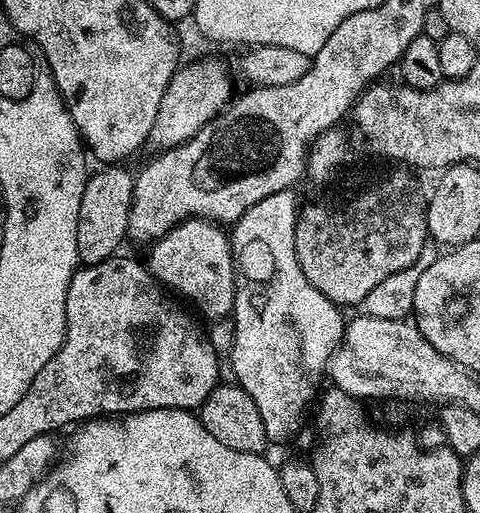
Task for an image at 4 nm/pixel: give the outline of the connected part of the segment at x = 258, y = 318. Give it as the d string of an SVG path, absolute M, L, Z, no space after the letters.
M292 191L276 192L265 199L263 211L265 216L256 216L256 211L250 210L245 215L239 217L231 228L231 243L233 246L233 266L237 269L237 289L235 290L235 302L231 319L234 324L233 348L229 352L230 366L233 367L232 379L244 392L251 394L251 402L259 410L259 418L263 418L263 430L267 430L267 438L274 445L281 444L284 440L289 440L301 428L301 423L305 420L305 407L318 395L317 387L321 384L321 376L326 375L329 367L329 359L333 357L333 352L337 349L337 343L341 340L341 335L345 332L347 323L346 317L341 317L342 309L338 305L332 304L326 296L319 294L311 282L307 282L307 274L299 266L299 258L295 254L295 226L297 225L297 214L299 203L293 197Z

